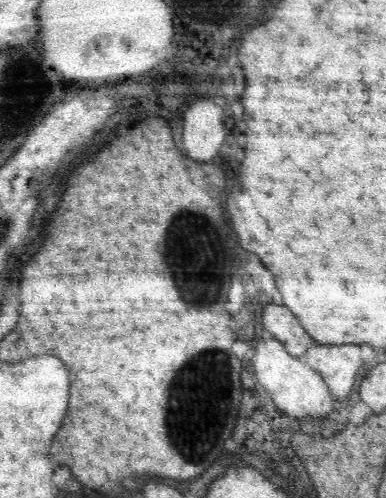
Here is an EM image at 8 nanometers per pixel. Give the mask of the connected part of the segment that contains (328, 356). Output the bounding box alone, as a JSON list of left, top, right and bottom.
[302,344,362,402]

